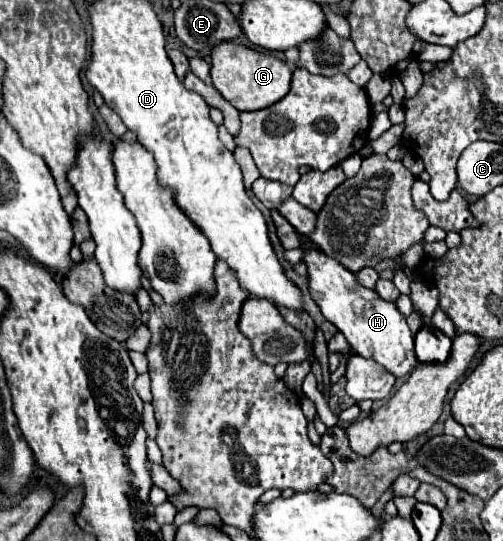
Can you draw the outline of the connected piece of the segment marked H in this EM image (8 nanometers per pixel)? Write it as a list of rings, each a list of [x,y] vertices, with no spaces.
[[[300,234],[300,242],[308,246],[302,256],[302,262],[308,268],[308,290],[324,318],[344,334],[344,338],[358,356],[374,358],[396,378],[410,374],[418,364],[414,354],[414,340],[406,318],[398,312],[396,304],[382,300],[374,290],[358,284],[356,276],[350,270],[346,270],[340,262],[316,248],[308,236]]]

